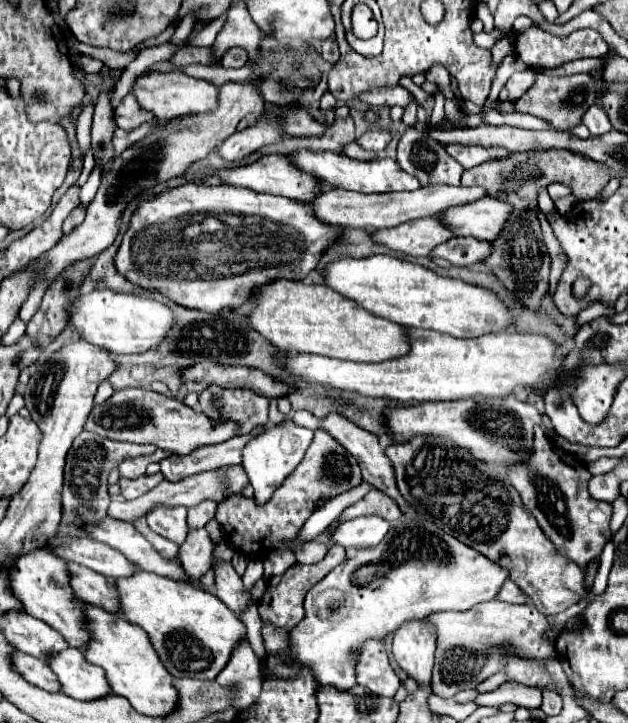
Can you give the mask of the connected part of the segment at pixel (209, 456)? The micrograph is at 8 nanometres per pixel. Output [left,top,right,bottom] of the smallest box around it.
[170,425,266,477]

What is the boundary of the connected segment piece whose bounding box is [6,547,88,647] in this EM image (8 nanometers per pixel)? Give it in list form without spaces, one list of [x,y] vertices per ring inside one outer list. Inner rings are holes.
[[[34,549],[24,555],[12,557],[12,563],[6,567],[8,583],[12,595],[22,603],[24,611],[36,619],[46,621],[50,627],[62,633],[62,637],[68,641],[70,647],[84,645],[88,641],[88,633],[84,629],[84,615],[82,609],[78,609],[78,603],[74,601],[74,593],[68,579],[68,565],[60,557],[56,557],[48,549]]]

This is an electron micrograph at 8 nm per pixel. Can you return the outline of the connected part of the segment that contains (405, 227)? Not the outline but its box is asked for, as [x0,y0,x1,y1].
[372,217,454,255]

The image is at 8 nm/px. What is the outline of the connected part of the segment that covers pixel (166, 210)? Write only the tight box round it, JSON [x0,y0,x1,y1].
[114,183,338,313]

